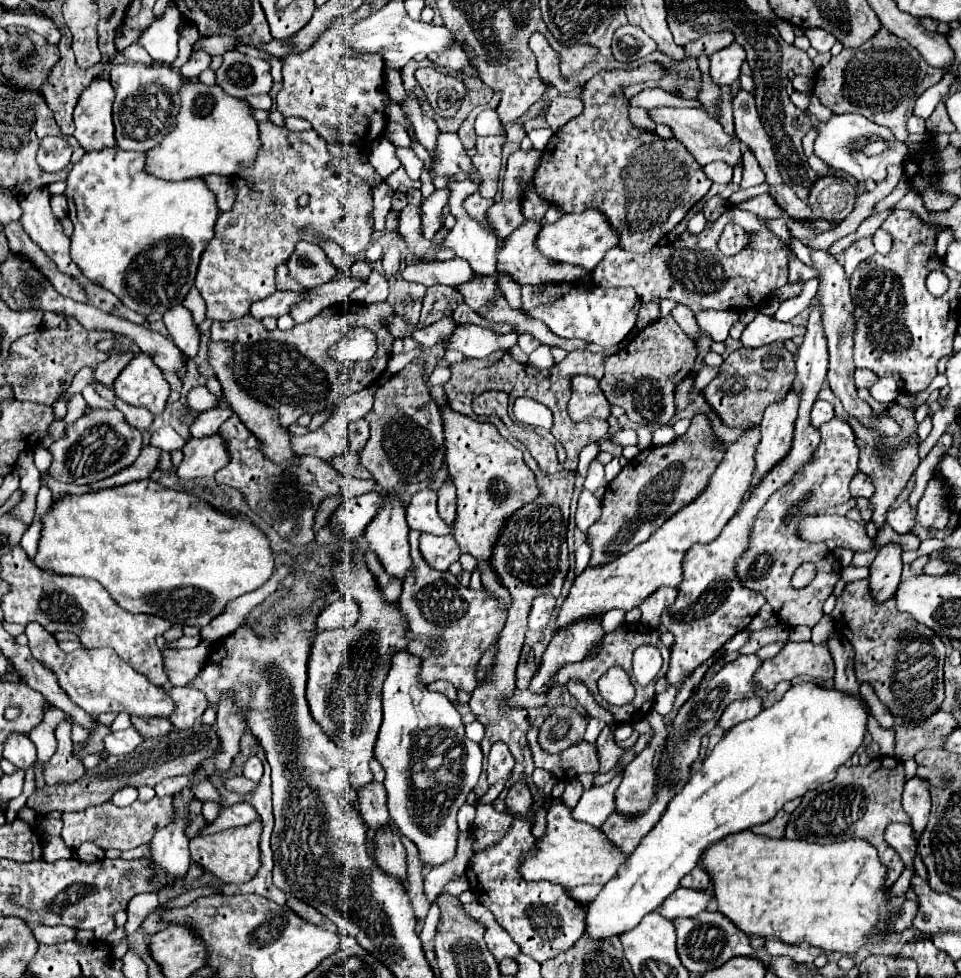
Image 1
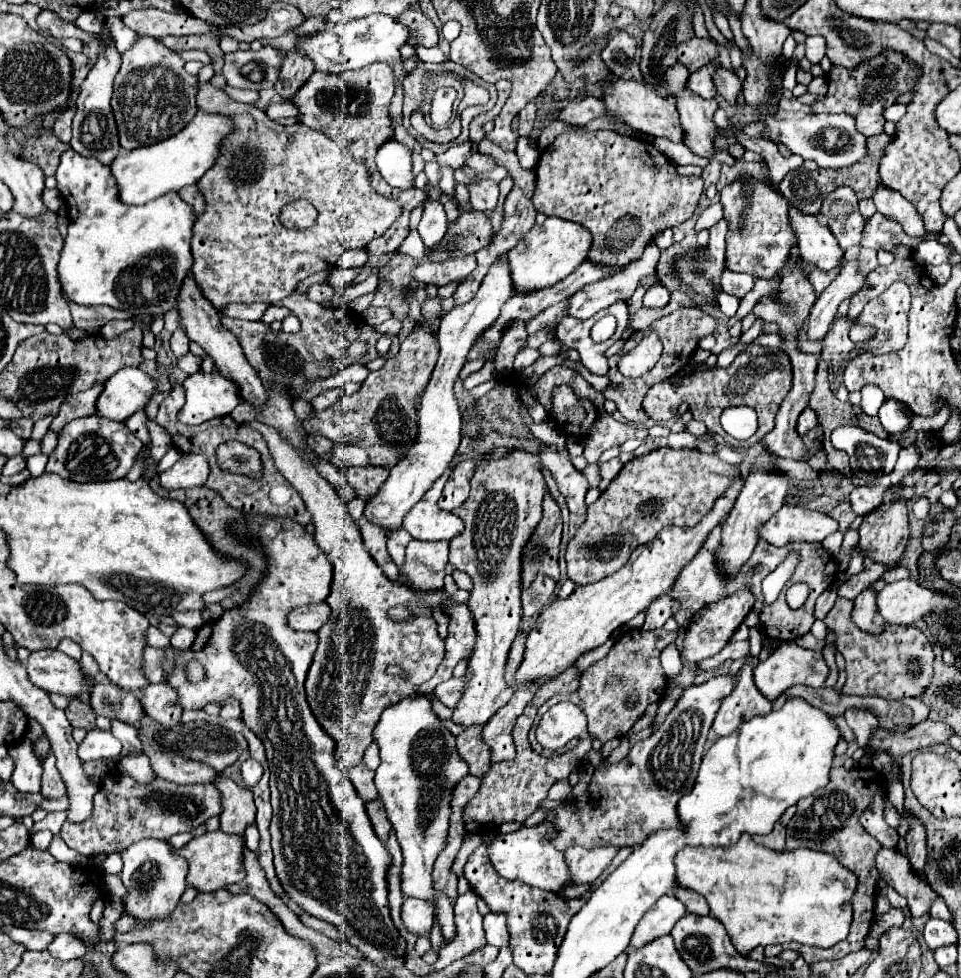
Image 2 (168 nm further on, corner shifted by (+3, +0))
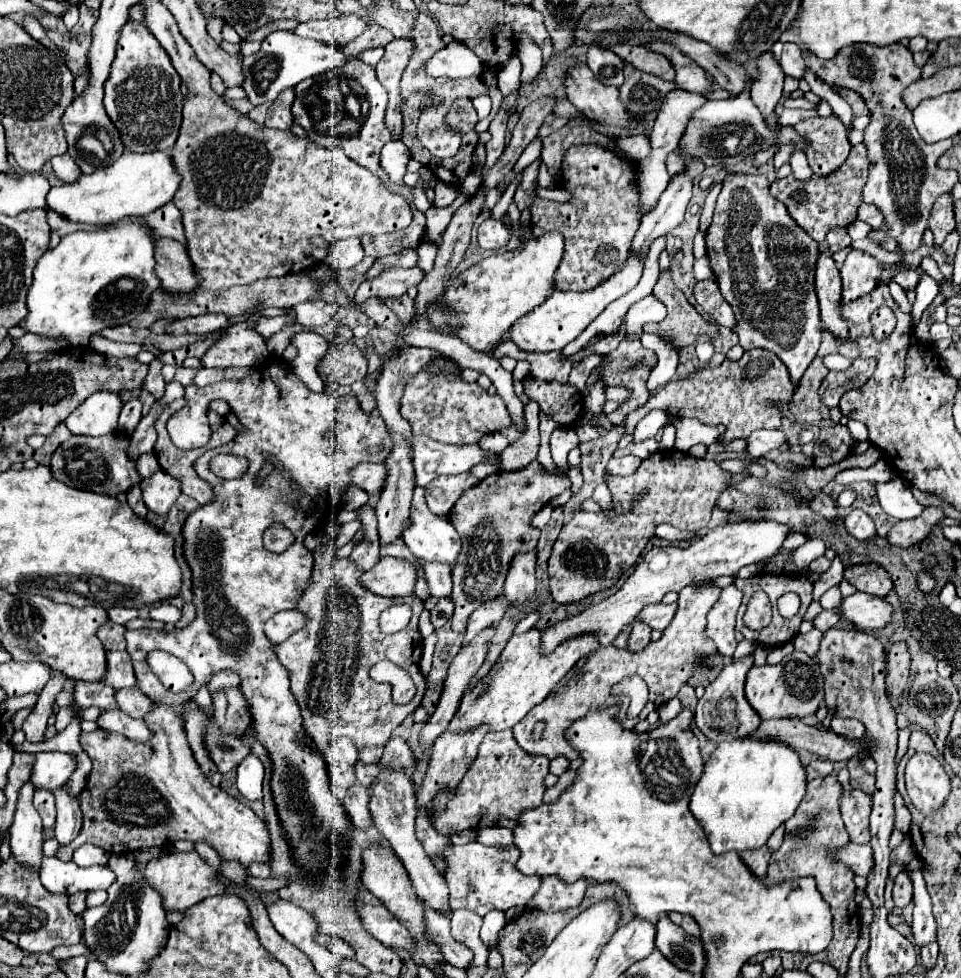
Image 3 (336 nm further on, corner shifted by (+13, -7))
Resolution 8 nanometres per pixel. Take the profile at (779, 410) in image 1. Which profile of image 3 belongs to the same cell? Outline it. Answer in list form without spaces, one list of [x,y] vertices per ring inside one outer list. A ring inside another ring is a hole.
[[[713,579],[697,581],[695,585],[687,585],[685,589],[679,591],[679,609],[677,609],[671,625],[663,631],[663,637],[659,641],[651,641],[639,653],[631,653],[629,649],[617,649],[617,647],[601,647],[597,653],[589,655],[585,665],[557,693],[549,695],[543,703],[535,705],[535,709],[531,709],[531,713],[527,713],[527,717],[523,717],[523,721],[519,721],[519,725],[513,727],[517,743],[531,755],[545,755],[549,759],[553,759],[557,755],[565,755],[567,759],[575,761],[579,757],[579,753],[575,753],[575,747],[571,747],[571,743],[567,741],[567,737],[565,737],[567,729],[579,717],[585,717],[587,713],[591,713],[591,709],[611,707],[615,703],[611,699],[611,687],[629,675],[639,675],[647,683],[649,701],[645,705],[645,709],[641,711],[641,715],[635,719],[615,717],[625,729],[631,729],[637,721],[645,719],[649,711],[659,709],[663,703],[673,699],[677,695],[679,687],[695,673],[697,665],[701,665],[703,659],[713,657],[717,653],[715,645],[705,637],[703,631],[707,625],[705,617],[711,611],[711,605],[715,605],[715,601],[719,599],[719,595],[721,595],[721,587],[715,587]],[[541,719],[547,721],[547,727],[545,727],[543,739],[539,743],[533,743],[529,739],[529,735],[531,735],[533,725]]]

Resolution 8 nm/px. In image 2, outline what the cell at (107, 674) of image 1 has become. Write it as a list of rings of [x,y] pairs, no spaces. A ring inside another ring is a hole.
[[[37,650],[27,658],[27,678],[47,692],[57,692],[67,698],[89,692],[79,664],[59,650]]]

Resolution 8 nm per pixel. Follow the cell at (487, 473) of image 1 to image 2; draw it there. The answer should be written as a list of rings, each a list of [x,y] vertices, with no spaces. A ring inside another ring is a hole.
[[[513,450],[501,460],[491,460],[487,454],[473,458],[477,458],[477,470],[471,478],[471,494],[457,510],[453,510],[453,514],[465,522],[465,534],[461,534],[461,538],[453,538],[449,552],[449,562],[473,580],[467,606],[477,630],[473,656],[467,668],[473,676],[451,718],[463,728],[483,726],[513,696],[513,688],[505,684],[503,672],[505,656],[523,618],[521,550],[529,542],[535,526],[541,522],[541,502],[547,494],[539,458],[531,452]]]

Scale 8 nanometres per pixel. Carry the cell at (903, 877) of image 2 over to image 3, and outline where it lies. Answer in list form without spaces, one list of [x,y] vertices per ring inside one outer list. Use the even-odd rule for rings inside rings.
[[[849,843],[847,849],[839,849],[839,853],[835,853],[835,857],[839,861],[843,861],[845,865],[849,865],[855,875],[861,875],[861,877],[867,877],[871,873],[871,845],[855,845],[855,843]]]

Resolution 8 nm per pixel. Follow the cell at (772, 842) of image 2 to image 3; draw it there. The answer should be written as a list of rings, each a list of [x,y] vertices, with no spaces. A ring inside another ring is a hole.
[[[767,845],[763,849],[747,849],[743,853],[739,853],[743,863],[759,877],[763,877],[767,873],[767,865],[769,865],[769,857],[771,857],[771,851],[767,849]]]

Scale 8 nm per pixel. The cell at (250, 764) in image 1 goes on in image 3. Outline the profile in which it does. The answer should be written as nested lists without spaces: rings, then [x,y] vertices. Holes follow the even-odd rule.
[[[247,755],[237,767],[237,789],[249,801],[261,801],[263,763],[255,755]]]

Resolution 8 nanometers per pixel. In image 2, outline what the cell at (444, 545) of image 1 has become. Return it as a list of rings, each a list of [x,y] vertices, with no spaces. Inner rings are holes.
[[[411,540],[405,550],[405,562],[399,568],[397,584],[405,582],[419,592],[441,590],[449,544],[447,542],[417,542]]]

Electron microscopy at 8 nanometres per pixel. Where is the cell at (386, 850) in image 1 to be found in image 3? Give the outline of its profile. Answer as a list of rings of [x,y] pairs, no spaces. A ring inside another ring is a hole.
[[[363,785],[349,787],[347,793],[345,793],[345,797],[343,797],[343,807],[345,807],[351,823],[357,829],[363,829],[363,831],[367,831],[369,827],[373,827],[371,813],[367,809],[367,801],[369,799],[371,799],[371,795],[369,795],[369,791]]]

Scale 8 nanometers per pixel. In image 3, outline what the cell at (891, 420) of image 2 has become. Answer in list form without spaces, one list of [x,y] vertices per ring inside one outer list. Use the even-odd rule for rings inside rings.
[[[849,421],[847,427],[849,427],[851,437],[853,437],[855,441],[867,441],[867,427],[865,427],[863,423],[859,423],[859,421]]]

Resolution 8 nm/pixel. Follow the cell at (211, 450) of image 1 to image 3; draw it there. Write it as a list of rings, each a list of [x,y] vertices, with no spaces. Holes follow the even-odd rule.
[[[157,471],[141,481],[141,491],[143,491],[143,501],[151,511],[167,515],[175,499],[181,495],[181,485],[169,473]]]

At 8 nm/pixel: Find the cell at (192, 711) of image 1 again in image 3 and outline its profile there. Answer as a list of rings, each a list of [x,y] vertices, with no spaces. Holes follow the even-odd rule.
[[[139,687],[115,691],[115,701],[121,711],[129,713],[135,719],[145,719],[145,715],[151,711],[151,705],[153,705],[151,699]]]

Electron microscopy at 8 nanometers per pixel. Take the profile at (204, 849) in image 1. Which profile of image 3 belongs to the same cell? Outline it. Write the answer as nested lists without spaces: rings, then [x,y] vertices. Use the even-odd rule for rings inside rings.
[[[197,851],[191,853],[165,853],[153,861],[149,861],[143,869],[145,879],[163,895],[163,905],[167,911],[185,911],[191,905],[203,901],[205,897],[211,895],[223,895],[227,891],[227,885],[223,885],[217,879],[217,871],[203,859],[199,857]]]

